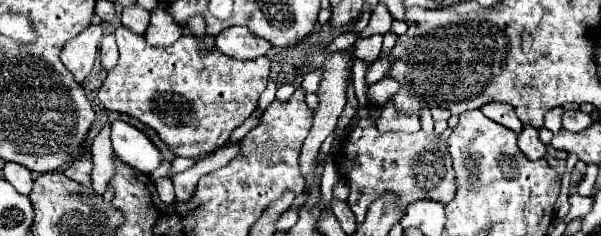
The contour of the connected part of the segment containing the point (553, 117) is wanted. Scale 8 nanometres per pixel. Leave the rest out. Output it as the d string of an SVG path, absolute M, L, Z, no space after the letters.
M556 107L546 112L544 117L544 126L554 134L558 133L562 128L562 115L564 109Z

